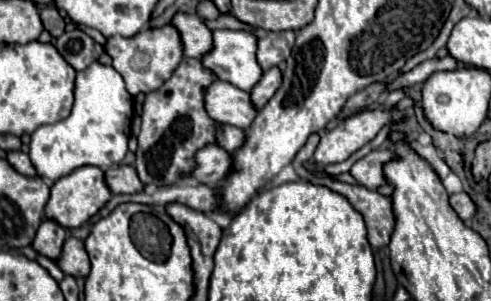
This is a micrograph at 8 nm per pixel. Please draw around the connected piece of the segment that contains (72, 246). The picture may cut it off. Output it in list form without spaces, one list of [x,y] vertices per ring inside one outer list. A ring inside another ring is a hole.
[[[72,236],[66,238],[64,246],[62,246],[62,254],[58,256],[58,260],[54,260],[56,266],[68,274],[68,276],[82,276],[86,278],[88,272],[90,272],[90,260],[88,260],[88,254],[86,254],[86,248],[84,248],[84,242],[82,240],[76,240]]]

